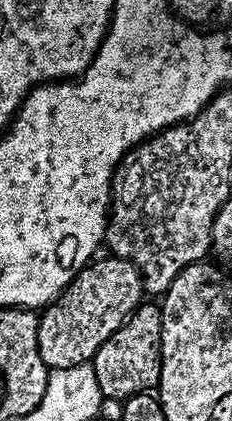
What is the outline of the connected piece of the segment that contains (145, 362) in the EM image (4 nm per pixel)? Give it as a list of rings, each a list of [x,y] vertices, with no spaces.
[[[143,302],[138,305],[136,311],[110,335],[108,342],[96,350],[94,359],[94,373],[96,382],[100,386],[103,396],[127,400],[132,394],[153,389],[160,378],[160,366],[162,365],[162,310],[157,303]]]

